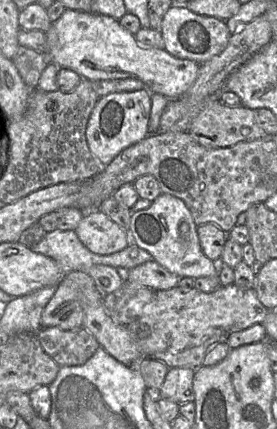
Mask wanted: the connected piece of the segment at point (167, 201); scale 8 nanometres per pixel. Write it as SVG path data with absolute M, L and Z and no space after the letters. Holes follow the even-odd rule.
M161 193L148 208L131 214L129 230L133 243L147 251L154 261L180 278L216 278L218 276L218 263L207 258L202 252L197 235L197 225L183 200ZM183 222L189 225L189 240L181 243L179 226Z

